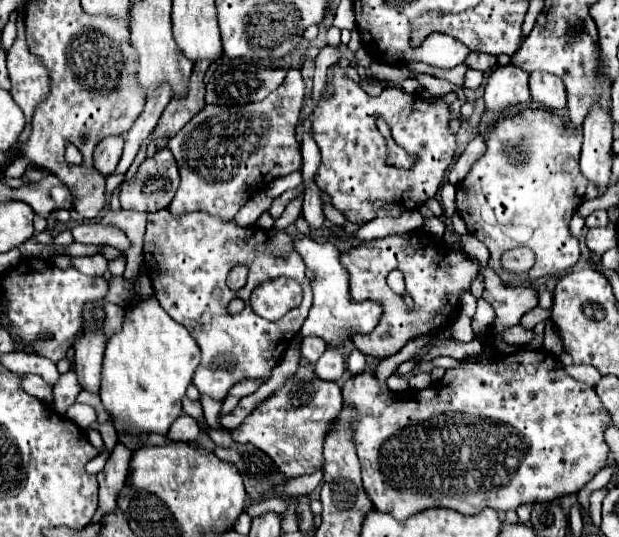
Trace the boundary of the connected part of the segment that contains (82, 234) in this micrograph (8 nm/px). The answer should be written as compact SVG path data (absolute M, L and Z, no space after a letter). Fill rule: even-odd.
M83 223L71 229L75 241L85 245L111 245L119 251L127 251L129 239L127 235L113 225L101 225L101 223Z

